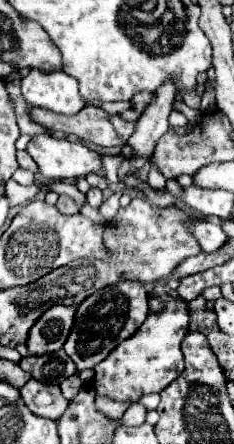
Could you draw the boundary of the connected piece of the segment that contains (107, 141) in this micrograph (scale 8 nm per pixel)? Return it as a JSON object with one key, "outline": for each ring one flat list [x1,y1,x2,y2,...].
{"outline":[[85,106,77,116,57,116,53,112,45,112,45,108,31,108,31,118,47,130,75,134,85,142,105,148,123,148,123,140,109,124,107,114,95,106]]}

